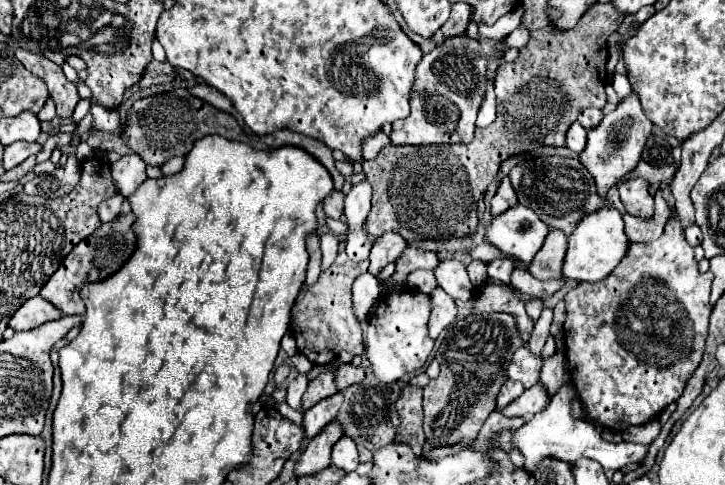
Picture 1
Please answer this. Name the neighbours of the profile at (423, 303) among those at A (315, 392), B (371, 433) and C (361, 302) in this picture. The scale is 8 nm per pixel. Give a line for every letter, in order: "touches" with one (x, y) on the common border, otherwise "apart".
A: apart
B: touches (377, 380)
C: touches (369, 312)

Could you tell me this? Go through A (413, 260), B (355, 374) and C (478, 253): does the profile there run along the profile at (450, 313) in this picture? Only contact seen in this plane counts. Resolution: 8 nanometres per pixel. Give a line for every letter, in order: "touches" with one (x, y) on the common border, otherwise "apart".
A: apart
B: apart
C: apart

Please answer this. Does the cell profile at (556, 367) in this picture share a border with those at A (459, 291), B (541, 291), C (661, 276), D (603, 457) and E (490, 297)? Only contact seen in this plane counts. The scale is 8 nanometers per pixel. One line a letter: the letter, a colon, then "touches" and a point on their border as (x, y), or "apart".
A: apart
B: apart
C: touches (567, 366)
D: touches (558, 387)
E: apart

